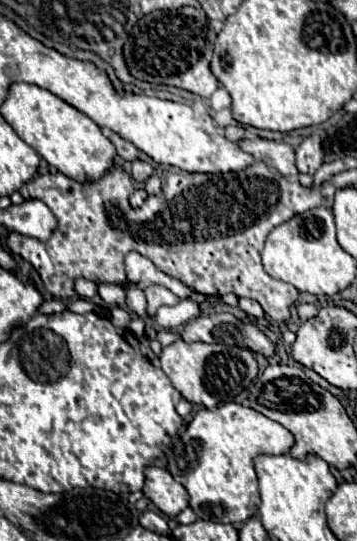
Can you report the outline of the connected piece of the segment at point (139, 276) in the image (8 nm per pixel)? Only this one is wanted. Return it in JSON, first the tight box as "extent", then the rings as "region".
{"extent":[123,251,191,299],"region":[[[131,251],[125,257],[125,271],[127,271],[127,281],[123,283],[123,289],[133,289],[133,287],[145,289],[149,285],[163,285],[181,299],[187,299],[191,295],[191,289],[185,283],[159,271],[147,257],[139,255],[137,251]]]}

